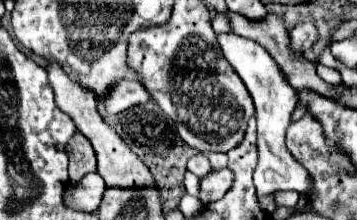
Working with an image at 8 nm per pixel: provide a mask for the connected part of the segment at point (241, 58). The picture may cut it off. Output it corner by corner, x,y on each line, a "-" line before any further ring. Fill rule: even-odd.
217,35
219,45
225,53
225,59
231,67
239,73
245,87
249,89
253,103
255,103
255,117
257,117
257,167
253,173
253,181
257,187
257,197
271,195
281,189
293,189
297,193
309,191
309,173
295,163
293,155
285,147
285,131
291,125
291,115
297,107
297,91
285,81
281,69
277,67
275,59
255,41
247,41
239,35

